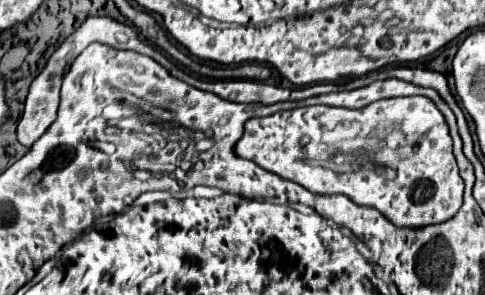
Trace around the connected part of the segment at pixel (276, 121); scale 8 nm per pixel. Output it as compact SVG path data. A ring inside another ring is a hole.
M426 96L378 100L358 110L338 108L338 118L334 118L332 106L306 106L306 108L276 112L264 118L250 118L244 126L244 136L234 146L234 152L243 159L255 162L268 172L278 174L280 178L304 186L314 194L322 194L322 196L344 194L354 204L372 206L380 210L394 226L402 226L402 228L406 226L424 228L430 224L442 224L450 220L462 206L464 182L458 174L456 158L452 154L452 138L448 132L448 124L442 112L438 110L438 106ZM396 146L404 154L406 166L398 164L392 168L392 150L396 150ZM378 166L384 166L386 172L378 172L376 170Z

